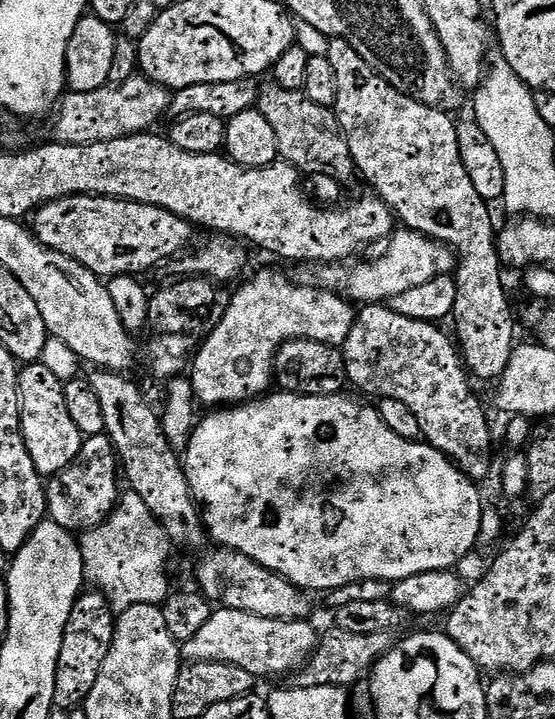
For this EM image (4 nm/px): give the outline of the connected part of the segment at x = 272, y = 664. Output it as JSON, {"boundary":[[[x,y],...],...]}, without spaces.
{"boundary":[[[217,607],[209,620],[192,638],[182,644],[185,661],[195,664],[232,664],[252,677],[280,676],[300,668],[314,650],[311,623],[308,620],[262,618],[246,610]]]}

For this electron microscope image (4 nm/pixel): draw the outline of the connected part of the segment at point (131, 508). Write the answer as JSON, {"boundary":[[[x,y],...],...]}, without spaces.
{"boundary":[[[134,494],[125,495],[103,524],[81,531],[78,541],[87,583],[95,591],[103,593],[113,609],[123,610],[135,604],[160,606],[169,597],[167,568],[170,541],[142,498]]]}

